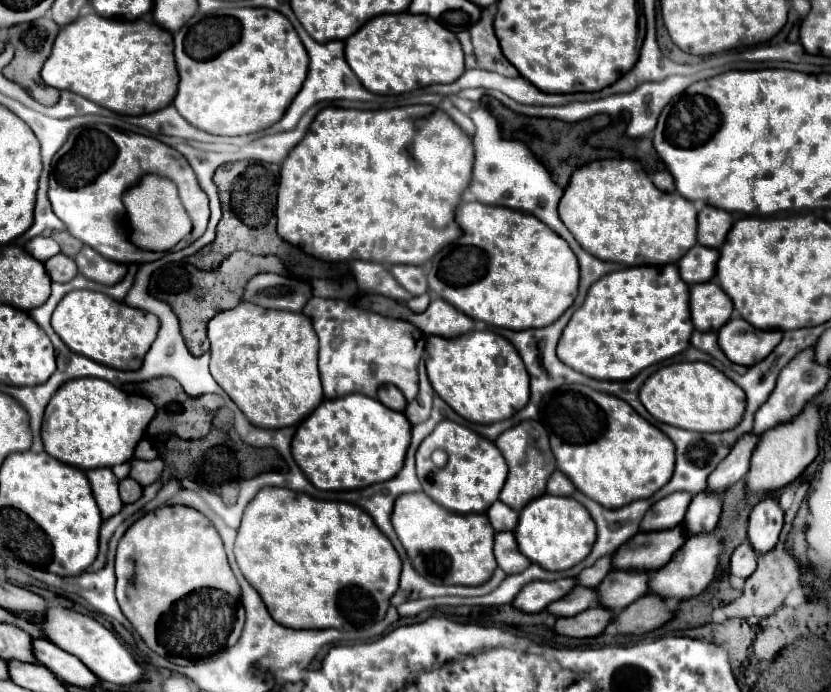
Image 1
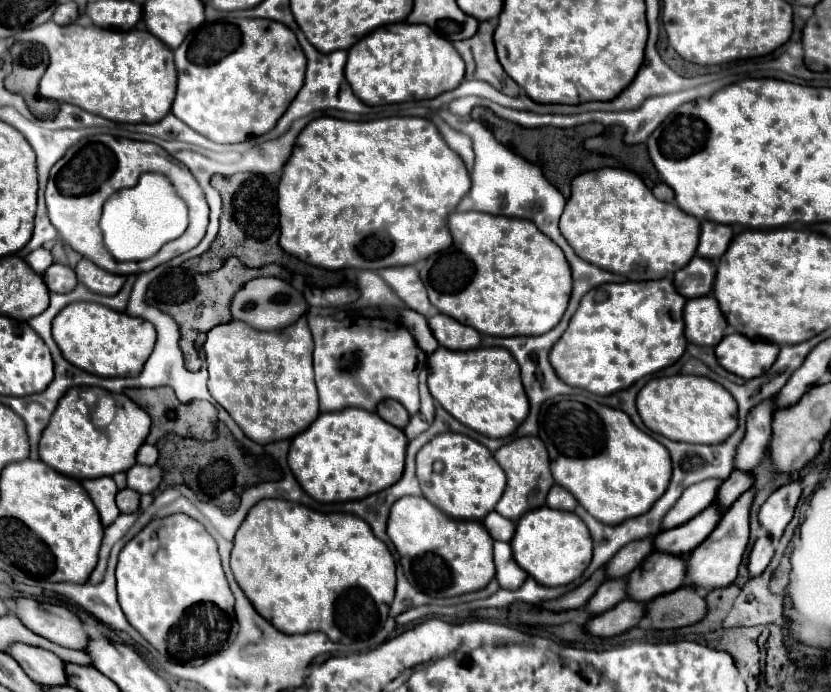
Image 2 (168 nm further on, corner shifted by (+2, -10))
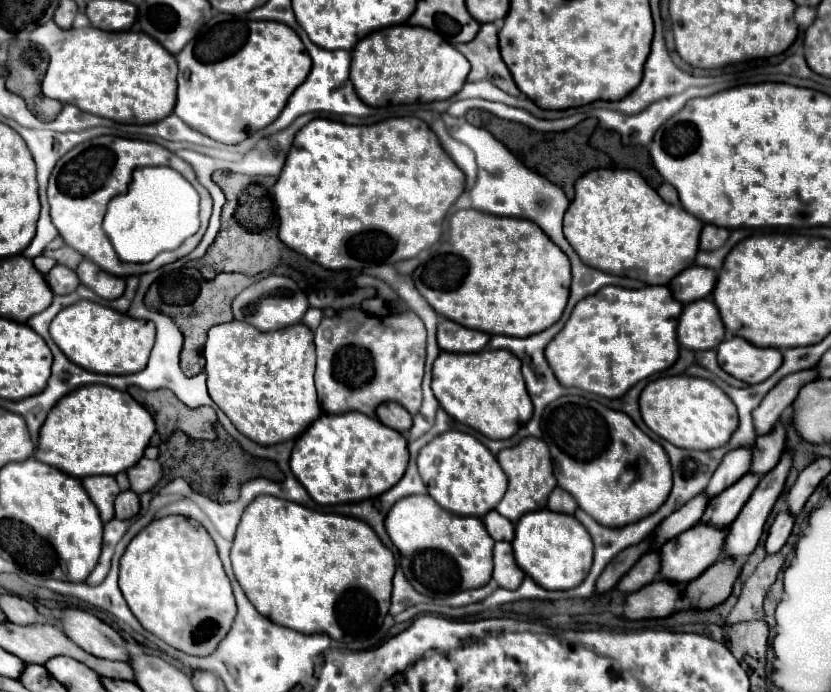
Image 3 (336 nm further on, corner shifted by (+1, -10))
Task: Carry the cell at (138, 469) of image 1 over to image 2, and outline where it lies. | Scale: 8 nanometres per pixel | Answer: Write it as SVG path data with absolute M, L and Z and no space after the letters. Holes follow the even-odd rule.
M134 464L126 474L128 474L128 486L134 488L138 494L152 494L162 480L162 470L158 466Z

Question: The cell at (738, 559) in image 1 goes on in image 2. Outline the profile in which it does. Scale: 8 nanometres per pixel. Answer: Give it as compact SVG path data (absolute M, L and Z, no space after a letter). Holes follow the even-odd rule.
M762 536L754 542L754 546L750 550L750 556L748 556L748 574L750 574L750 578L764 572L764 568L772 560L772 554L774 554L774 546L772 546L772 540L768 536Z

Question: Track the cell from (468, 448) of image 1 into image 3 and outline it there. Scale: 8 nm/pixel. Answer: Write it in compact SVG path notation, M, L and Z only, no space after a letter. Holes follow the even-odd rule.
M445 432L435 436L421 448L417 466L429 496L441 508L457 516L483 518L497 506L507 490L507 476L497 464L497 458L477 438L465 432Z

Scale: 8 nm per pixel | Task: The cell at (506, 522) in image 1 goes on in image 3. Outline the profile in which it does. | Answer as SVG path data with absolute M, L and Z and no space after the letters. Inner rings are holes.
M491 510L485 518L483 524L487 528L487 532L491 534L493 540L505 540L511 542L515 538L515 524L511 520L507 520L505 516L501 516L499 512Z

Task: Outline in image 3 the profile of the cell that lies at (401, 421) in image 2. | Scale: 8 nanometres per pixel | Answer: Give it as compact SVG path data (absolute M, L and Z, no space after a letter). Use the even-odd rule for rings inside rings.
M385 402L385 404L381 404L377 408L377 418L383 424L387 424L389 428L395 428L401 434L409 432L409 428L413 424L411 414L401 404L397 404L397 402Z

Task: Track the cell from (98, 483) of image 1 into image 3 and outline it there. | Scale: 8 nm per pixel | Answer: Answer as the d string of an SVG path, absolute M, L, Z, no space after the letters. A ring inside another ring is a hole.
M87 476L81 480L87 494L91 496L93 504L97 506L101 520L109 522L113 518L113 502L115 496L121 492L113 476Z

